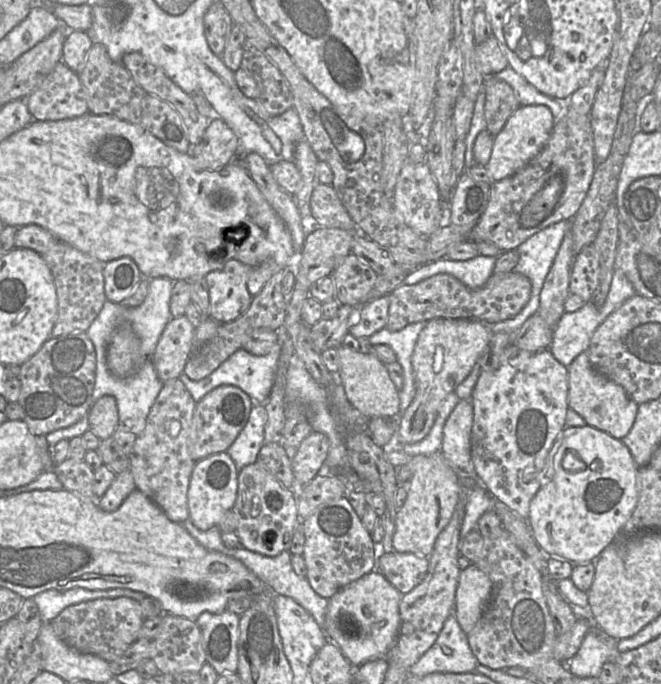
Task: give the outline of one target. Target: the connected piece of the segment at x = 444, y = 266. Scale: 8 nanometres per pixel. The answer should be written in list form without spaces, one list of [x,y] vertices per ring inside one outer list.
[[[480,254],[468,260],[443,257],[412,270],[403,280],[403,284],[413,285],[433,275],[444,273],[454,276],[470,289],[477,289],[482,287],[493,273],[496,258]]]

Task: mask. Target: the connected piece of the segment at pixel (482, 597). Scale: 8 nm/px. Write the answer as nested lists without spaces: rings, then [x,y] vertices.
[[[475,564],[461,570],[455,594],[455,617],[468,634],[483,614],[491,594],[489,577]]]

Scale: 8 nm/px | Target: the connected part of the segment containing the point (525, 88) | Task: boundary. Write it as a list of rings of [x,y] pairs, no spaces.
[[[507,67],[495,74],[495,77],[505,81],[512,87],[520,106],[547,106],[552,112],[555,120],[563,114],[564,109],[559,102],[538,91],[534,86],[529,84],[523,76],[519,75],[511,67]]]

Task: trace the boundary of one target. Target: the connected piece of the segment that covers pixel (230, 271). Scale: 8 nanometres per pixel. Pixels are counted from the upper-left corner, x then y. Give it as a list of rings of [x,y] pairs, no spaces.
[[[229,260],[222,269],[205,276],[209,292],[209,317],[217,323],[229,323],[250,307],[252,296],[247,289],[246,266]]]

